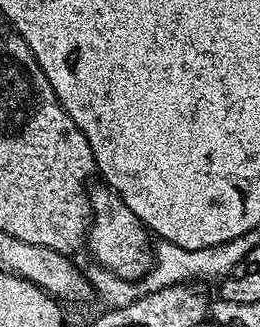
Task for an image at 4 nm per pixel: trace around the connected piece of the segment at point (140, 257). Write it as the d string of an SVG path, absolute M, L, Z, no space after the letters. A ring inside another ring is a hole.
M103 188L104 190L96 190L93 189L91 191L90 197L92 200L92 222L88 225L88 236L86 239L86 250L89 250L90 253L93 254L94 257L97 258L99 265L103 267L103 269L109 270L110 273L116 275L118 278L126 278L129 280L140 280L143 279L144 275L148 273L150 269L150 263L153 261L154 254L150 249L150 242L148 246L148 238L150 239L149 231L146 229L143 222L138 220L138 216L134 216L134 212L130 212L130 208L126 203L120 198L120 195L116 193L115 190L111 188Z

